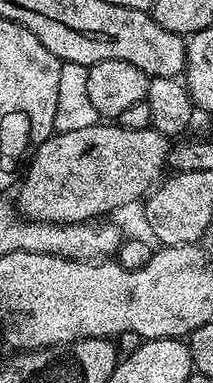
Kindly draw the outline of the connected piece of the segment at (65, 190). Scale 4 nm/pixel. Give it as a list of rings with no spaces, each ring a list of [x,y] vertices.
[[[96,124],[77,132],[52,133],[51,137],[34,147],[30,162],[31,167],[28,170],[26,167],[18,187],[19,213],[32,222],[90,222],[111,216],[114,210],[137,201],[139,197],[142,199],[164,177],[163,166],[165,170],[169,162],[169,140],[152,129],[133,132],[118,124]]]

